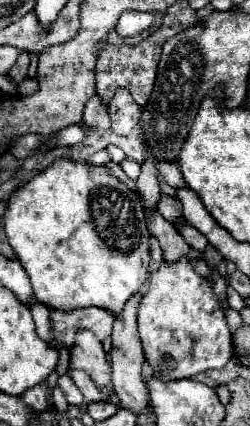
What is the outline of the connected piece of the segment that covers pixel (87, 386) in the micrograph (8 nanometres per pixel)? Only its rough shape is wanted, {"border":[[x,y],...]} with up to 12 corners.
{"border":[[80,370],[68,374],[84,394],[86,402],[104,400],[104,392]]}

